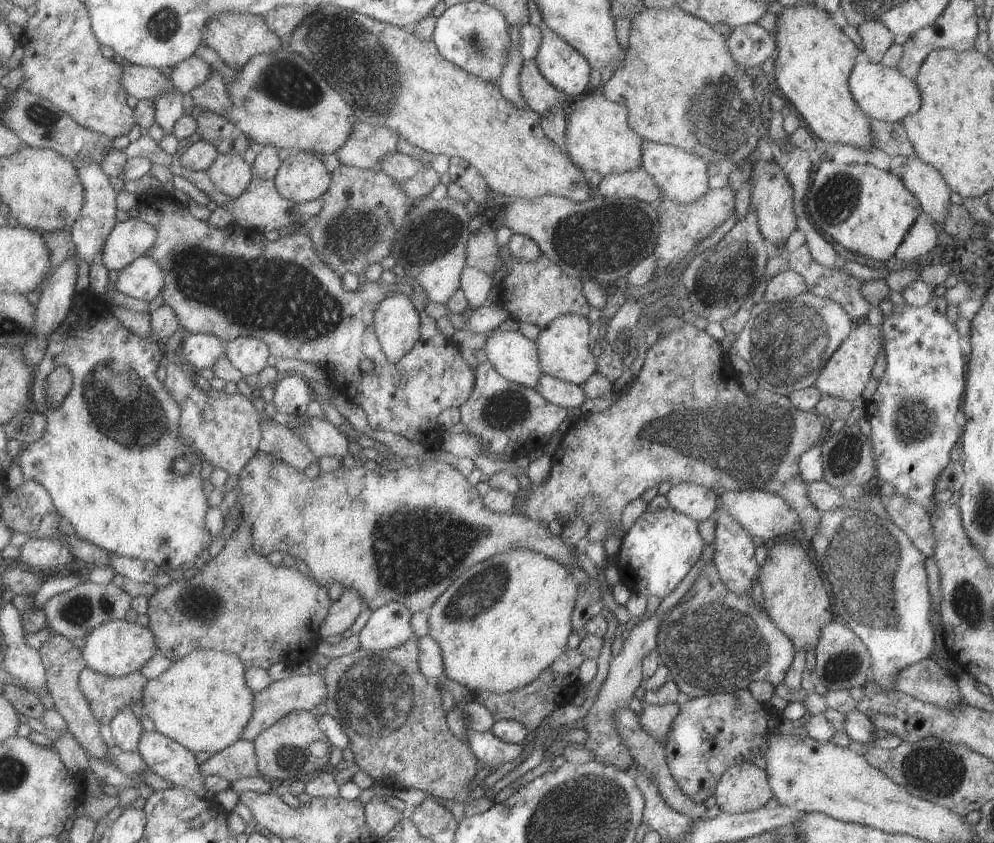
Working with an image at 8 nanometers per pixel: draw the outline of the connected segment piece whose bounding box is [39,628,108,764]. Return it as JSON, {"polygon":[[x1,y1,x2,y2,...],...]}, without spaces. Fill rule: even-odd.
{"polygon":[[48,628,47,635,48,638,39,648,39,653,46,669,46,686,55,702,56,712,66,720,69,731,75,736,86,754,106,764,108,763,108,746,100,735,99,722,92,714,88,700,84,698,79,687,80,673,87,667,84,656,82,656,82,649,74,646,71,639,54,633]]}

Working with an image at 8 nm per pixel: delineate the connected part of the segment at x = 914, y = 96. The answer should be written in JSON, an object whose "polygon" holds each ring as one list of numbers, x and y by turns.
{"polygon":[[852,25,845,26,842,31,862,51,862,55,858,58,856,66,852,68,850,76,848,76,848,88,852,98,856,100,856,104,860,106,860,110,868,116,869,119,876,119,887,123,901,121,902,118,916,114,922,106,922,96,920,96,920,88,916,86,914,79,906,78,896,67,886,67,881,63,872,64,863,56,864,46,863,40,857,30]]}

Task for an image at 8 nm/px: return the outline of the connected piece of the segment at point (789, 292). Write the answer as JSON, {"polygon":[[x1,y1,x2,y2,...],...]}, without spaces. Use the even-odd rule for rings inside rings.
{"polygon":[[788,269,769,280,763,300,767,303,783,301,808,292,809,288,805,278,794,270]]}

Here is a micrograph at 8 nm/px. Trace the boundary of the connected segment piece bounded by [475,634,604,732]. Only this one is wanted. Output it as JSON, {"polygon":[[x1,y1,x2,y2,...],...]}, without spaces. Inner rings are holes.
{"polygon":[[588,634,577,648,562,652,558,660,550,668,546,668,534,682,502,694,479,690,475,692,478,697,477,702,490,710,495,721,512,719,526,726,529,732,536,731,544,718,550,717,554,710,571,703,582,685,579,679,580,665,588,658,597,659,603,642,604,637]]}

